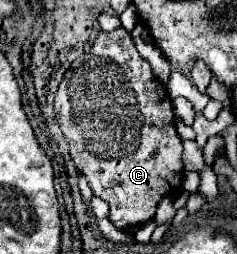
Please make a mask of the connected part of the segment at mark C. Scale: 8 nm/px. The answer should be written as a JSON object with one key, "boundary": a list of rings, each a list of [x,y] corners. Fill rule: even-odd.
{"boundary":[[[125,27],[109,33],[101,31],[91,51],[71,63],[55,95],[55,117],[69,141],[75,167],[87,177],[93,195],[109,203],[109,221],[117,229],[127,231],[145,225],[153,219],[157,203],[165,195],[179,193],[183,183],[183,145],[175,129],[173,103],[167,87],[153,75],[149,61],[139,55]]]}

